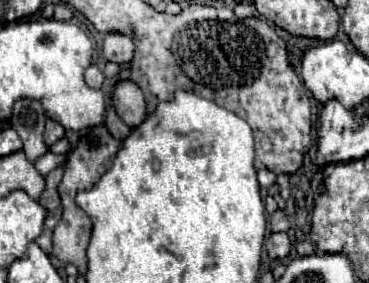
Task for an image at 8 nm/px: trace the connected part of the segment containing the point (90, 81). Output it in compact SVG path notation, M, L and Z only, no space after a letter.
M90 64L90 66L88 66L84 78L86 78L86 84L88 84L90 88L100 88L102 82L104 82L104 74L102 74L102 70L100 70L96 64Z

